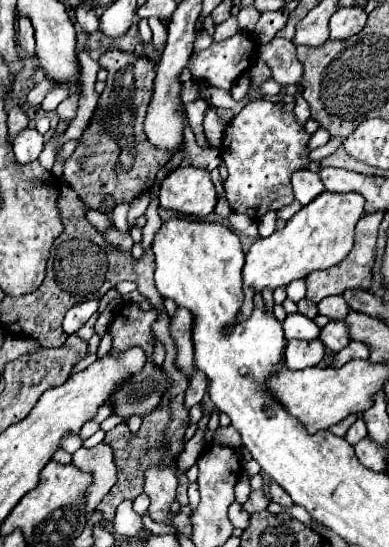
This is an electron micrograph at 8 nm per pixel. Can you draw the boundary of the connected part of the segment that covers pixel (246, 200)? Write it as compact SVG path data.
M256 99L252 103L248 103L226 127L224 133L224 141L220 145L220 155L224 165L228 167L228 179L224 183L224 191L226 191L226 199L232 207L232 211L236 213L246 213L250 215L254 221L262 219L266 211L278 211L286 205L290 205L294 201L294 193L292 193L292 183L290 177L292 173L300 171L300 169L308 169L310 165L310 157L308 157L308 141L310 141L310 133L306 133L304 125L300 125L296 121L296 115L292 111L284 111L282 105L266 101L266 99Z

